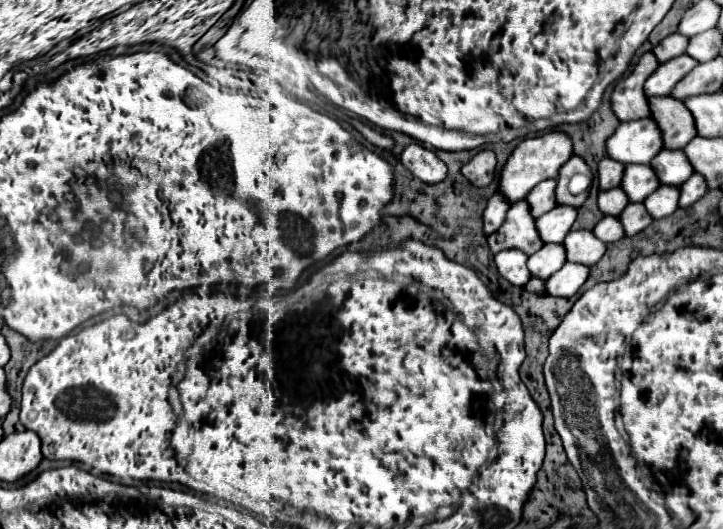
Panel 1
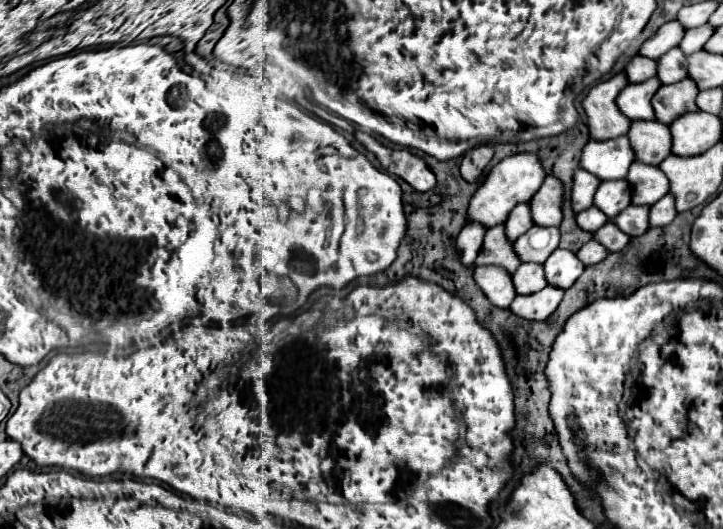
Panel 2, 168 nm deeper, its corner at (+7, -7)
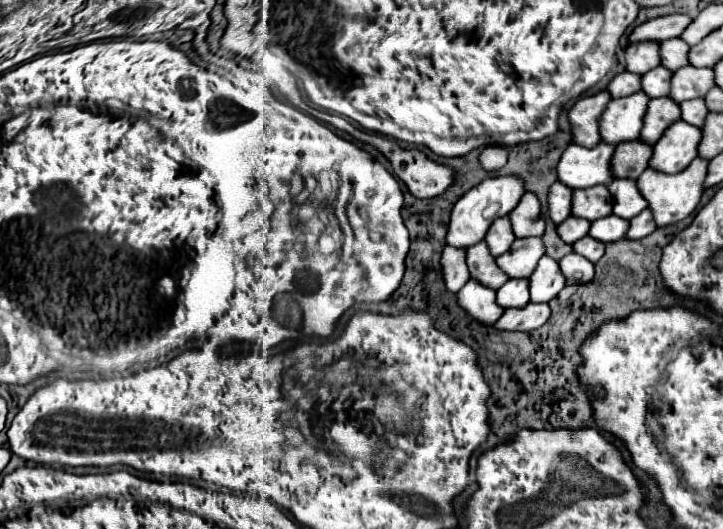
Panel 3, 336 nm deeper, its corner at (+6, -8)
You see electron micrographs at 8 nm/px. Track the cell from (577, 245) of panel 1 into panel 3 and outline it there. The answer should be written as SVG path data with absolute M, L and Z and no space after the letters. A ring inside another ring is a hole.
M542 256L534 274L530 276L530 302L550 302L564 286L566 280L562 280L562 270L558 270L558 260L550 256Z

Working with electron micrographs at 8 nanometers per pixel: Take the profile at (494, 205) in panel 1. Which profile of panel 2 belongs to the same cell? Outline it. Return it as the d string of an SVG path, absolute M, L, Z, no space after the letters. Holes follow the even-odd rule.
M465 225L461 229L461 233L457 235L455 247L457 247L461 263L465 267L469 267L469 265L473 267L473 261L481 249L483 237L485 237L485 229L481 229L481 225Z

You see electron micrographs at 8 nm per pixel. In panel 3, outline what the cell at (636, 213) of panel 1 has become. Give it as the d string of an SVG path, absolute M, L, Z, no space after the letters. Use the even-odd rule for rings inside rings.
M586 236L586 238L580 238L578 242L574 242L574 252L582 254L590 262L598 262L602 258L602 254L606 252L606 244L598 242L596 238Z

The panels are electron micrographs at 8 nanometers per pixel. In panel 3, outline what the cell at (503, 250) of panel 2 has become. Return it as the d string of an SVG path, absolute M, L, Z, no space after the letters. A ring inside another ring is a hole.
M486 242L470 246L466 262L468 262L470 276L476 278L478 282L482 282L484 286L498 290L508 280L506 274L502 274L502 270L498 270L496 258L490 254L490 250L486 250Z

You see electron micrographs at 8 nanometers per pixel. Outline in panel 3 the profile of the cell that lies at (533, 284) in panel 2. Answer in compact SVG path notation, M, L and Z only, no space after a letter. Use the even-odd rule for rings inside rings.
M510 278L496 294L496 302L502 308L522 308L530 300L528 278Z

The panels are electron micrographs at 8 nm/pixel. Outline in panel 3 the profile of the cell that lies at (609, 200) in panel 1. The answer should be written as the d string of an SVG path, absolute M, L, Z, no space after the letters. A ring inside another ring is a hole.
M570 216L566 222L562 222L558 226L558 234L560 234L560 238L564 242L574 244L578 238L584 238L588 234L590 226L592 226L592 222L586 222L586 218L574 218L574 216Z

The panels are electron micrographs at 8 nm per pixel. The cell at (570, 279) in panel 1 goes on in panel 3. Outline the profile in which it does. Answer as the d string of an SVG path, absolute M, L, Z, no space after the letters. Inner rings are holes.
M532 302L524 308L510 308L504 310L502 318L494 324L500 330L522 330L532 332L544 326L550 318L550 306L546 302Z

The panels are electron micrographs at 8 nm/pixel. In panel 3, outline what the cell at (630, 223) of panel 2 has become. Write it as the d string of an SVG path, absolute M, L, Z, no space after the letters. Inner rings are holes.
M610 214L598 222L592 222L592 228L588 234L602 242L616 242L626 238L626 226L630 226L626 218L618 218L616 214Z

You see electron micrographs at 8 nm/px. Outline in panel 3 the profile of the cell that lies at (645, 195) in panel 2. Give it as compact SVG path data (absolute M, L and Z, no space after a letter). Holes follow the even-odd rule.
M616 178L608 184L608 188L614 198L614 214L616 216L630 220L646 208L646 198L642 198L642 194L638 194L636 180L630 180L630 178L618 180Z

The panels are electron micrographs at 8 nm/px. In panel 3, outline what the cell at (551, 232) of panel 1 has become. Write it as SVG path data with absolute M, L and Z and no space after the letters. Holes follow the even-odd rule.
M540 236L518 238L506 254L496 258L496 262L510 278L528 278L534 272L538 258L542 258L544 254L546 254L546 246Z

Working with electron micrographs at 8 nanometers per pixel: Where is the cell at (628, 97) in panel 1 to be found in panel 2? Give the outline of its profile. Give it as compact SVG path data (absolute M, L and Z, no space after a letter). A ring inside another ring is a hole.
M619 73L611 77L609 81L597 83L591 87L587 97L581 101L585 113L587 113L587 127L589 127L589 137L595 141L607 141L615 139L619 135L627 135L629 121L621 117L615 99L617 93L627 87L625 73Z

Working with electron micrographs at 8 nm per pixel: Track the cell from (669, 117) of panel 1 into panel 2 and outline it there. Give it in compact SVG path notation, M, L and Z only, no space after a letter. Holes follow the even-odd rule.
M633 121L629 127L629 143L637 163L659 165L669 155L669 127L657 121Z

